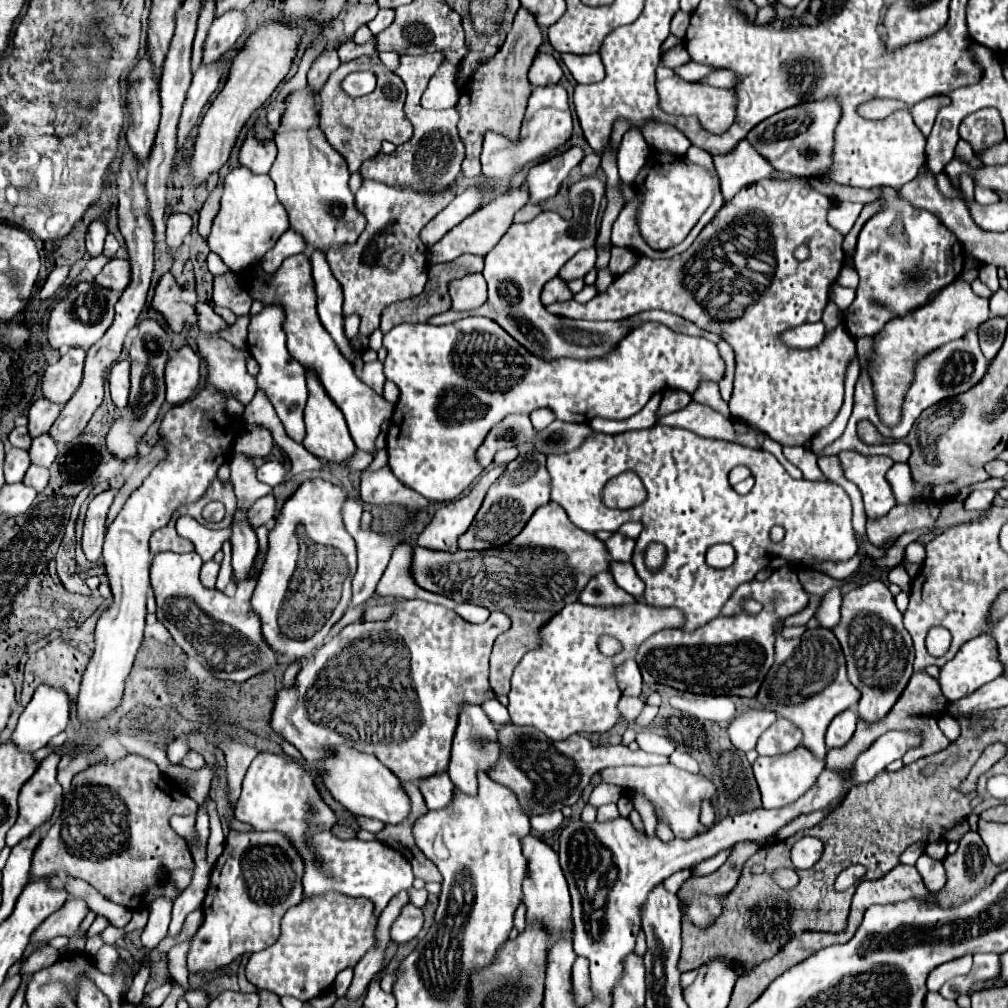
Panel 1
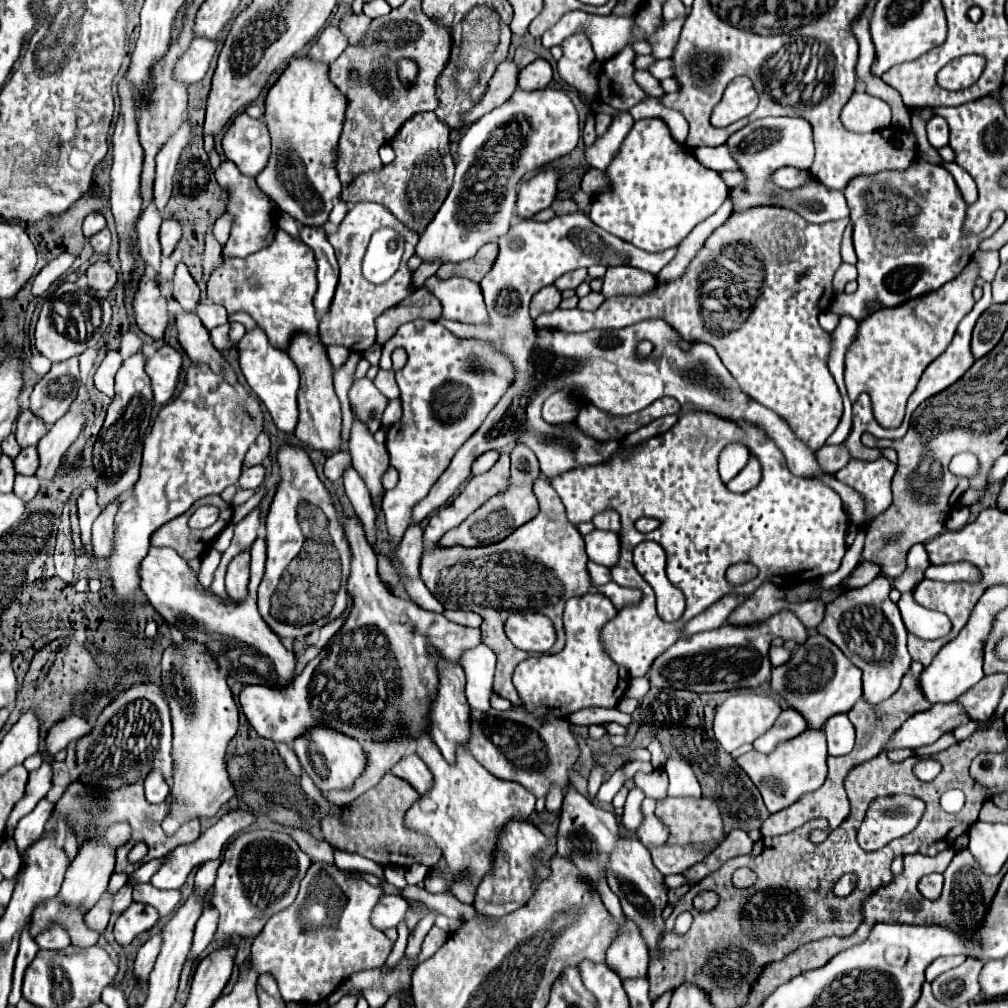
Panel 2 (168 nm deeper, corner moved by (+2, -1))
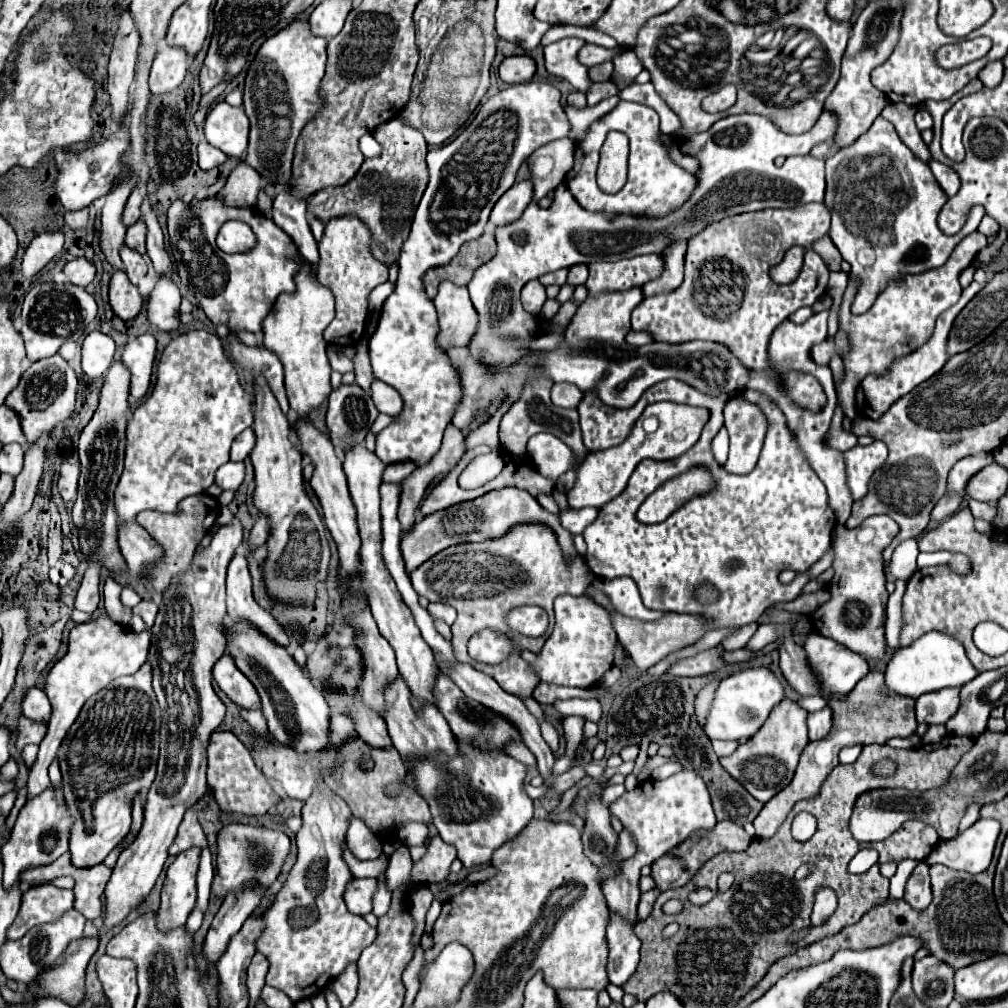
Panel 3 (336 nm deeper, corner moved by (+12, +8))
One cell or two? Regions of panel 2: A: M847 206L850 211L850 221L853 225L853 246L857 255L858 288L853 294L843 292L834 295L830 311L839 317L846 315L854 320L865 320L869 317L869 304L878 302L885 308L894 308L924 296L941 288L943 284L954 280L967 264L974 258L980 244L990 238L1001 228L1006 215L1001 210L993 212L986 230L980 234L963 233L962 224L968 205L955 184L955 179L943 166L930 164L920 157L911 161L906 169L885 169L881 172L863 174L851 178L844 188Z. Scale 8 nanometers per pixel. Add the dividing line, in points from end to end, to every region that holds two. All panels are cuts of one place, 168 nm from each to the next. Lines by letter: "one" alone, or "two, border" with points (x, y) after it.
A: one

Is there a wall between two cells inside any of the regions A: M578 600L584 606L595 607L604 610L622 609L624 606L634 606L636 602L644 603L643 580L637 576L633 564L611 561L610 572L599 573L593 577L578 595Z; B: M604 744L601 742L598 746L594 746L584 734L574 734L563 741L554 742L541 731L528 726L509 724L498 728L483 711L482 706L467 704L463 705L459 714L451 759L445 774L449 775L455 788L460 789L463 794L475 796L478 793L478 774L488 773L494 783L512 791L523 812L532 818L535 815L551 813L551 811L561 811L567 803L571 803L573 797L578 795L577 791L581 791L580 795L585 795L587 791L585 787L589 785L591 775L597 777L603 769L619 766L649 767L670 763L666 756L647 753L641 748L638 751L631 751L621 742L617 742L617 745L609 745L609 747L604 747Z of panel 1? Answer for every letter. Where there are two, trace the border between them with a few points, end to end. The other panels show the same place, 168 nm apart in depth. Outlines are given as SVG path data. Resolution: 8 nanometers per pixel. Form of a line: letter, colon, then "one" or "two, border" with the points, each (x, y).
A: two, border (610, 572), (614, 580), (636, 601)
B: two, border (498, 728), (497, 736), (500, 757), (488, 772)

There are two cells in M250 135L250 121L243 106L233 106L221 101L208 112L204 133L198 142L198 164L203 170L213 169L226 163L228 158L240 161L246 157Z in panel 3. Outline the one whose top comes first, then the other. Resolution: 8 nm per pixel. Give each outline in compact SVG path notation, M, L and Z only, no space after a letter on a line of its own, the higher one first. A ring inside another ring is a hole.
M221 101L208 112L204 122L204 133L202 138L211 145L221 149L227 158L234 158L240 161L246 157L250 135L250 121L245 114L243 106L233 106Z
M203 138L199 139L198 164L201 169L208 170L219 167L221 164L226 163L226 160L228 160L227 155L221 149L217 149Z

